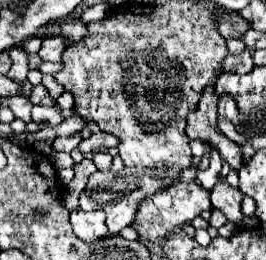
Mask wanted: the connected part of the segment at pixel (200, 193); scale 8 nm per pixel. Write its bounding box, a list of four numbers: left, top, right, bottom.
[135,183,213,241]

